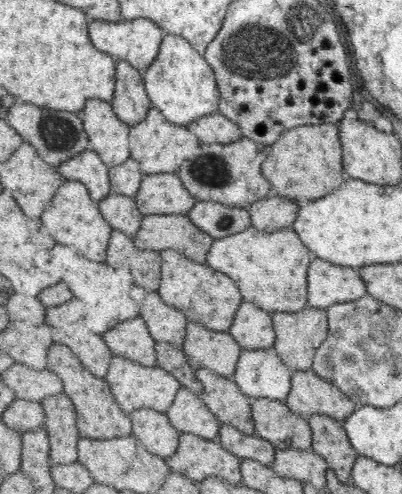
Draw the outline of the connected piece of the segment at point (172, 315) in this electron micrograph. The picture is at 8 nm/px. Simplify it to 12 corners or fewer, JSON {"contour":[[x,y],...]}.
{"contour":[[157,291],[139,316],[155,341],[183,344],[188,320]]}

